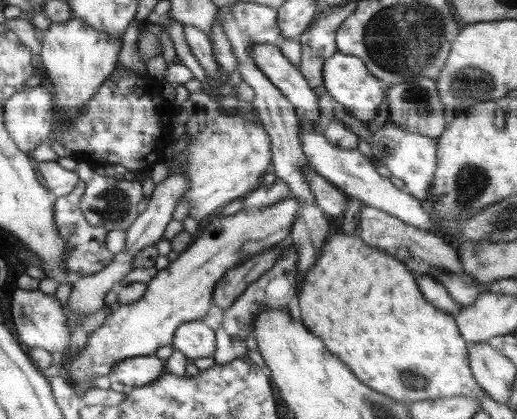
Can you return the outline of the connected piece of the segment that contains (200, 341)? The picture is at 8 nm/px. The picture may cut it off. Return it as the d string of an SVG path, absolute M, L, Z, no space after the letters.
M204 321L181 324L176 329L171 346L194 360L213 356L216 351L215 331Z

